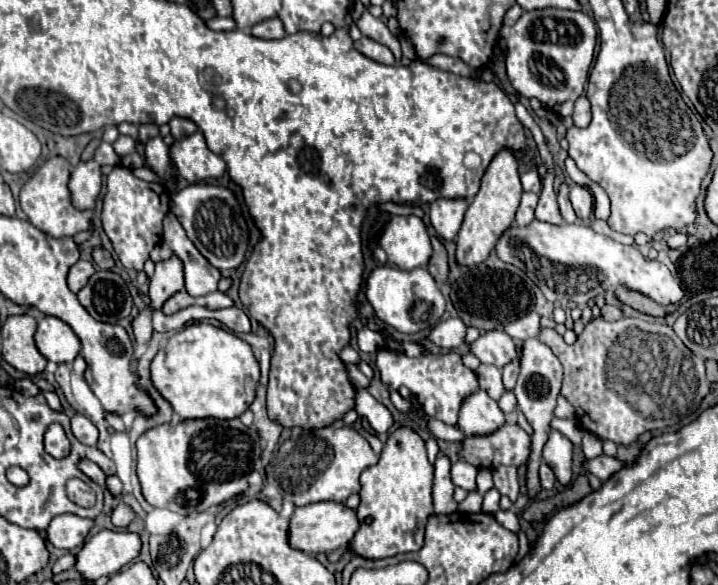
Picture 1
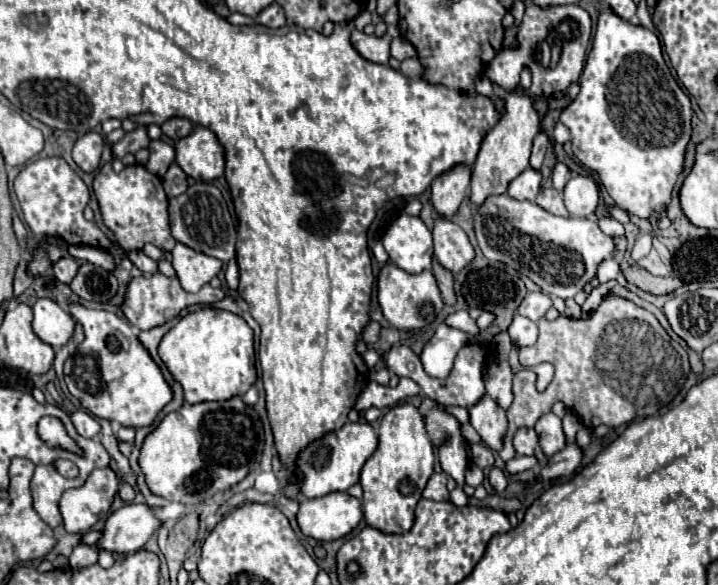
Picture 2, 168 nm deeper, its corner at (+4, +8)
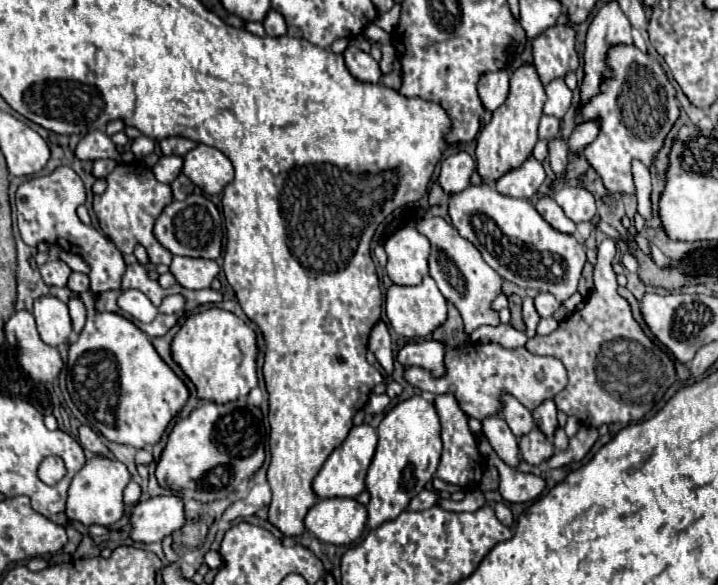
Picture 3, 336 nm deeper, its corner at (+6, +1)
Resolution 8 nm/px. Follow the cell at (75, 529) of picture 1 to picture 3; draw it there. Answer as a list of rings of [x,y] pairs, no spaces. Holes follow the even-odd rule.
[[[95,456],[87,460],[83,470],[73,478],[69,486],[69,498],[67,498],[67,518],[77,520],[85,526],[99,524],[99,526],[111,526],[123,516],[123,488],[131,480],[131,474],[127,472],[125,464],[119,460],[109,460],[103,456]]]

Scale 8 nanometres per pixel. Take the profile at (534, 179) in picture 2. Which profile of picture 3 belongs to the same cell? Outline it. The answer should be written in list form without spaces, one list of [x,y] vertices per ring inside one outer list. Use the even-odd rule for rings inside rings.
[[[533,156],[519,166],[519,170],[511,170],[511,174],[505,174],[495,184],[495,190],[505,196],[513,198],[531,198],[537,188],[545,182],[545,170],[541,162],[537,162]]]

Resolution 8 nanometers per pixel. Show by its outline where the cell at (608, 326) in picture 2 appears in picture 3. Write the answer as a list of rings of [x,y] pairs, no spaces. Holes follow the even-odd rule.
[[[605,238],[597,248],[595,286],[581,310],[575,310],[549,336],[531,338],[525,348],[537,356],[555,356],[567,368],[569,382],[553,398],[557,410],[577,416],[581,424],[599,428],[601,424],[631,424],[643,420],[651,408],[661,402],[667,388],[677,380],[673,360],[663,352],[633,318],[631,306],[617,292],[611,260],[615,242]]]

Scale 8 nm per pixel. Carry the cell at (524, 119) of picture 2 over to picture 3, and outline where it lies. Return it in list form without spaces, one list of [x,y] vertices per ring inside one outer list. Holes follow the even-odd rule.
[[[521,66],[511,74],[511,92],[509,98],[493,112],[491,122],[477,136],[477,172],[485,184],[495,184],[507,172],[519,168],[531,154],[537,144],[537,126],[543,116],[545,90],[535,74],[533,66]]]

